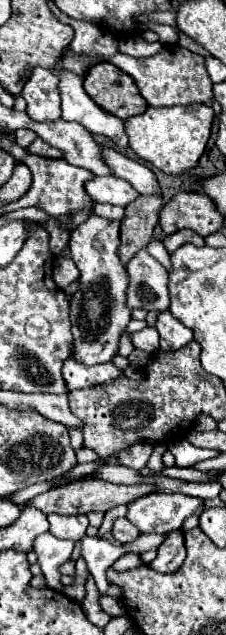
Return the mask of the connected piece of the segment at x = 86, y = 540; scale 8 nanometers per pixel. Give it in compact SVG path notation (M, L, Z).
M83 537L81 539L81 555L91 571L91 575L95 577L95 583L99 587L101 595L107 595L109 583L107 583L107 567L119 559L125 553L125 549L121 545L113 545L107 539L99 539L99 537Z

